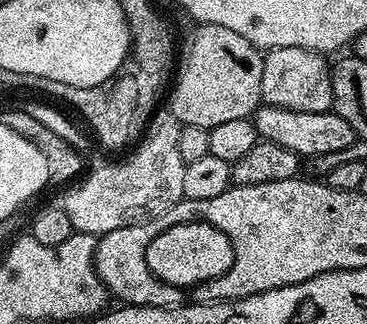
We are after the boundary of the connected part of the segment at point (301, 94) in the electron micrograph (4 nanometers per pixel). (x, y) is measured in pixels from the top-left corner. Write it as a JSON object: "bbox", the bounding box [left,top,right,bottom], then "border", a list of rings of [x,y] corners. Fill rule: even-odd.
{"bbox":[261,47,333,113],"border":[[[279,47],[262,56],[263,83],[261,99],[264,104],[283,107],[287,111],[328,113],[333,108],[330,62],[324,56],[303,47]]]}

